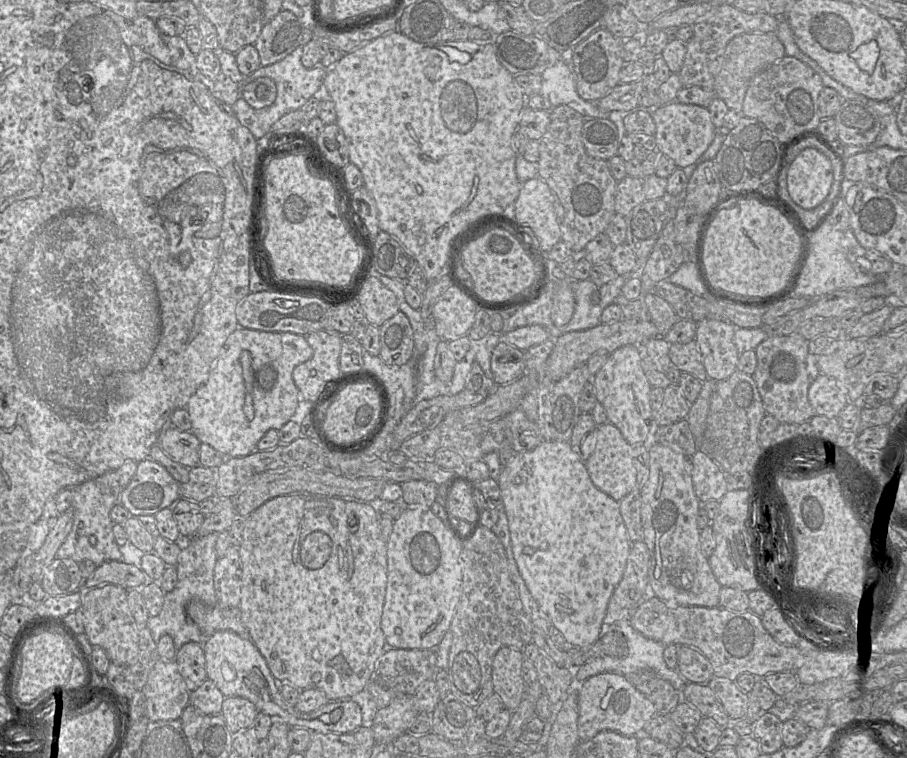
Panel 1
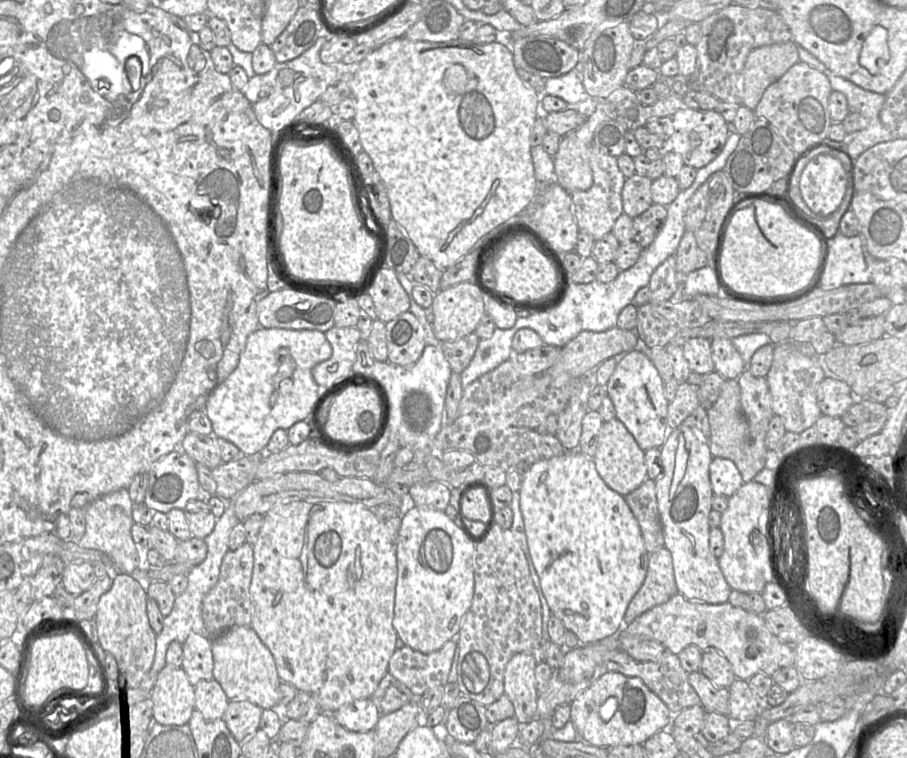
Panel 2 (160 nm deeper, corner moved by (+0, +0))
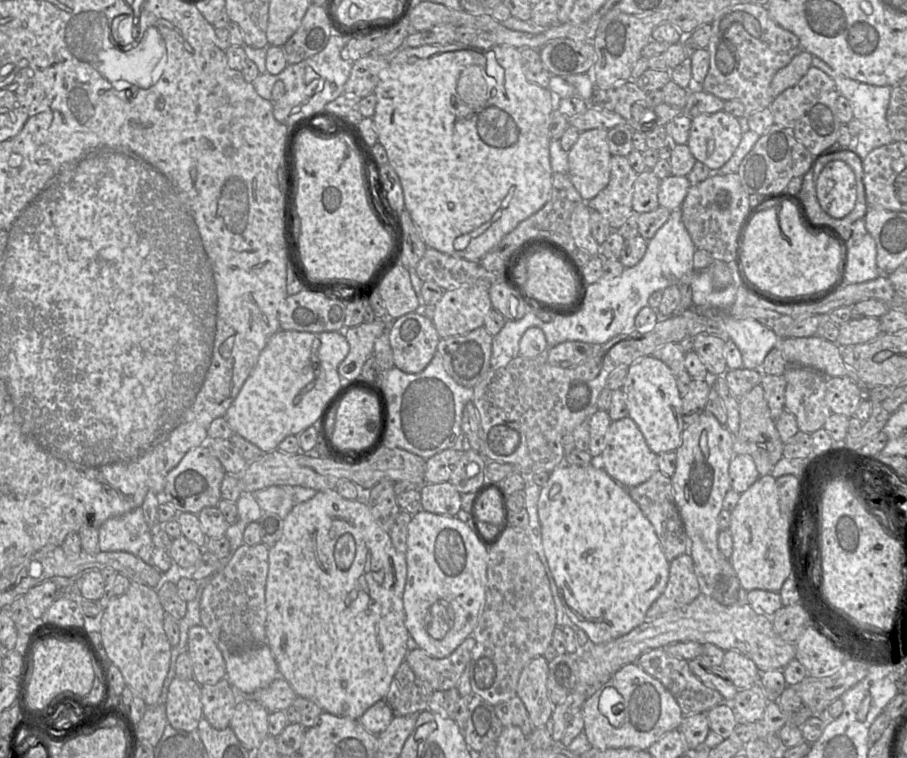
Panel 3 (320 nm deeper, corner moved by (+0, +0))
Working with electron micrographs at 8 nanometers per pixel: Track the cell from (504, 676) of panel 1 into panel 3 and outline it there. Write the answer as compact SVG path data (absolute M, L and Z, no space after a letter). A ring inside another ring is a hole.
M543 656L533 658L522 670L517 684L517 696L523 701L535 728L545 726L548 723L556 706L548 696L548 663Z

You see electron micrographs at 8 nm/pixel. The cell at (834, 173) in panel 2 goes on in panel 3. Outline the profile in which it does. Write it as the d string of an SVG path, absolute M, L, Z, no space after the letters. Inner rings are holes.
M830 161L816 181L818 202L829 216L841 219L855 207L856 178L853 169L844 161Z

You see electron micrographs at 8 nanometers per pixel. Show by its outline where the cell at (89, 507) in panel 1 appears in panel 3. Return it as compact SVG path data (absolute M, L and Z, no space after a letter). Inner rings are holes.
M141 508L108 519L98 531L100 551L128 552L153 566L155 546Z

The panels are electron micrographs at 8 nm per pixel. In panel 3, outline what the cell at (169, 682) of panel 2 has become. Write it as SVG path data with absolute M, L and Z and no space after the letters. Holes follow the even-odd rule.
M175 677L165 701L168 724L174 729L193 731L203 718L201 686L193 679Z

